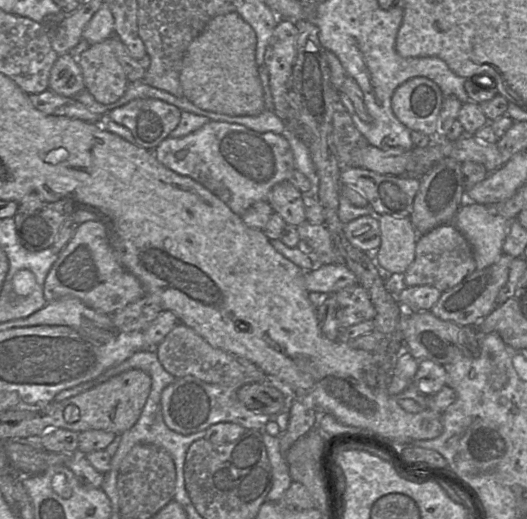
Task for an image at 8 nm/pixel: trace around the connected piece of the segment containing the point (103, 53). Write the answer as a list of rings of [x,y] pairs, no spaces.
[[[112,37],[89,46],[76,60],[84,85],[96,101],[111,104],[124,95],[128,79],[112,49]]]

